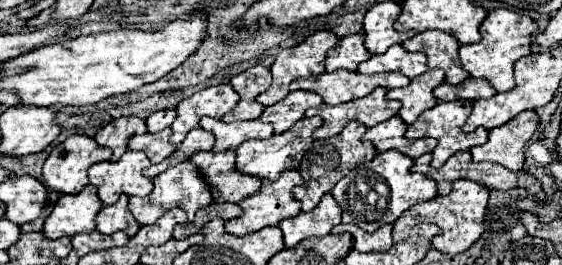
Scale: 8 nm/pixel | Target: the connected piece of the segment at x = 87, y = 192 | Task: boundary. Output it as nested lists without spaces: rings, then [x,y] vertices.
[[[87,185],[77,195],[63,195],[57,199],[51,215],[45,219],[43,235],[47,239],[59,239],[63,235],[89,233],[95,229],[95,215],[103,203],[97,197],[97,187]]]

